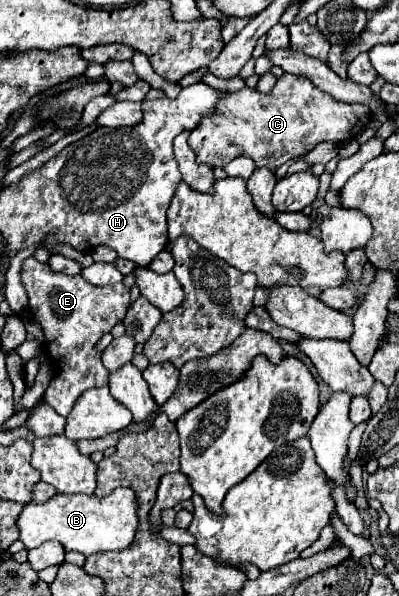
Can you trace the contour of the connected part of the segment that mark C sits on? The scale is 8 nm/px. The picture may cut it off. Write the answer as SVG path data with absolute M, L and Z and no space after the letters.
M284 72L270 94L244 88L220 98L214 112L204 116L190 132L188 144L196 152L196 160L212 168L222 168L236 156L248 156L256 166L266 166L276 172L282 164L308 154L320 142L340 144L354 138L368 124L368 116L358 116L358 110L368 108L364 104L338 102L330 94L316 90L308 78Z

